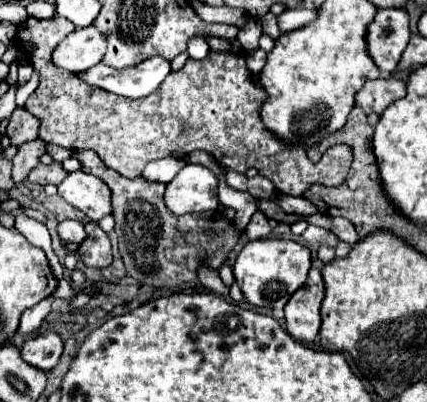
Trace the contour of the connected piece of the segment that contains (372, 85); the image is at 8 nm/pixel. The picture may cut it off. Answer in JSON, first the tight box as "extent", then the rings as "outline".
{"extent":[355,76,405,114],"outline":[[[393,76],[367,80],[363,88],[355,94],[355,104],[361,106],[367,114],[371,112],[381,114],[389,104],[403,98],[403,94],[405,94],[405,82]]]}

